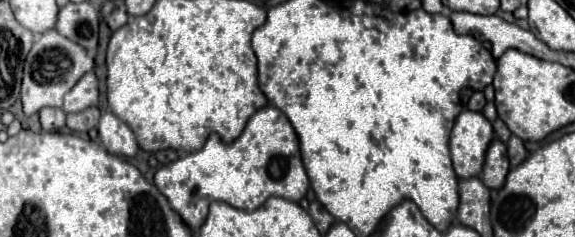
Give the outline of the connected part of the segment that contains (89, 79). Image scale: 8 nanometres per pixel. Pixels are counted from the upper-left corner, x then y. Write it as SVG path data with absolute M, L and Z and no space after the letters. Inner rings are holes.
M93 71L81 77L81 81L65 95L63 111L65 113L79 113L85 111L87 107L97 105L99 101L99 87L97 87L97 77Z

